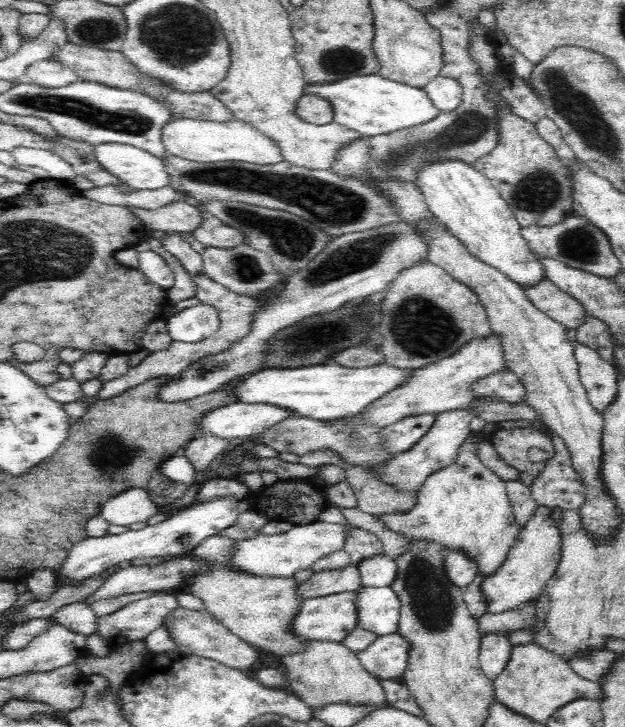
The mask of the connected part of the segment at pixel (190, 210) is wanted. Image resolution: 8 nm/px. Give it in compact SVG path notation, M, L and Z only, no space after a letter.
M182 198L157 210L128 208L142 220L149 233L163 231L168 234L185 231L193 234L202 224L203 212Z

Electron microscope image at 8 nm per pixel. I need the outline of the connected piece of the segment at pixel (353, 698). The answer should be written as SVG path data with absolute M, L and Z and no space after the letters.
M310 639L304 652L282 656L286 668L286 688L304 700L312 710L322 710L328 704L346 703L351 706L384 704L386 696L380 679L368 673L355 653L343 643Z

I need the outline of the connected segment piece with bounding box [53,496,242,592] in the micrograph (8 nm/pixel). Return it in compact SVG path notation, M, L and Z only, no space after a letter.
M232 496L214 498L183 509L177 509L171 512L166 520L155 525L147 525L140 530L128 529L122 534L101 537L89 536L86 540L76 543L69 550L64 564L60 566L60 570L54 572L54 592L56 592L60 583L75 585L104 572L109 566L118 565L122 561L136 560L136 558L164 557L168 554L170 556L186 555L197 544L200 544L201 540L230 528L232 524L236 524L241 514L238 509L240 502L242 502L242 499Z

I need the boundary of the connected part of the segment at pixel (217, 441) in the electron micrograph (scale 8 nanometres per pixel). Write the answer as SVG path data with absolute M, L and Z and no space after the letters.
M203 436L192 438L187 442L184 450L185 457L192 463L199 474L210 466L210 462L228 448L228 439L217 436Z

